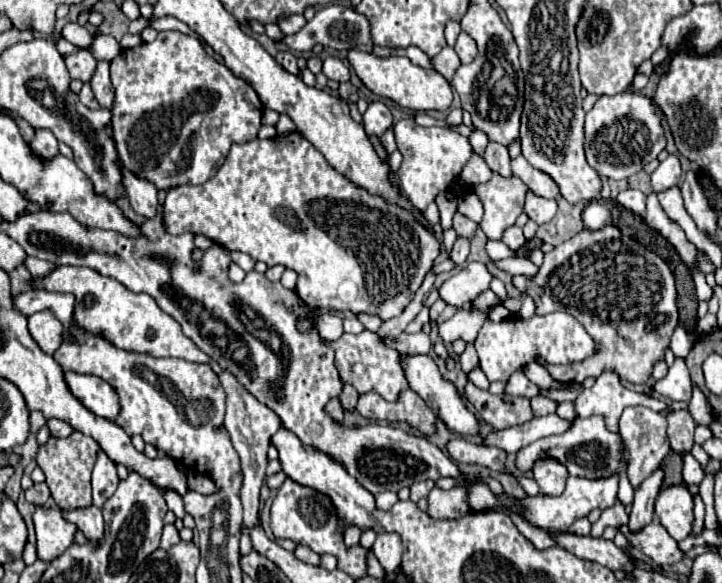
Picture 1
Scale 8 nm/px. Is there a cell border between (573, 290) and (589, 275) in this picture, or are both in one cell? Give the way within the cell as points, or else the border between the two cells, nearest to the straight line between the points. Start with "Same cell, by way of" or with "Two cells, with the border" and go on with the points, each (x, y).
Same cell, by way of (582, 283)

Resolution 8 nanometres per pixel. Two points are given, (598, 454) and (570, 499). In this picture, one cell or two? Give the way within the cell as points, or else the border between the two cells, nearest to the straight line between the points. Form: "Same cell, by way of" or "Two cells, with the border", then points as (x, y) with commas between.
Two cells, with the border (569, 476), (583, 477), (588, 479), (599, 479), (610, 477), (610, 475), (613, 474), (618, 474), (618, 498)

